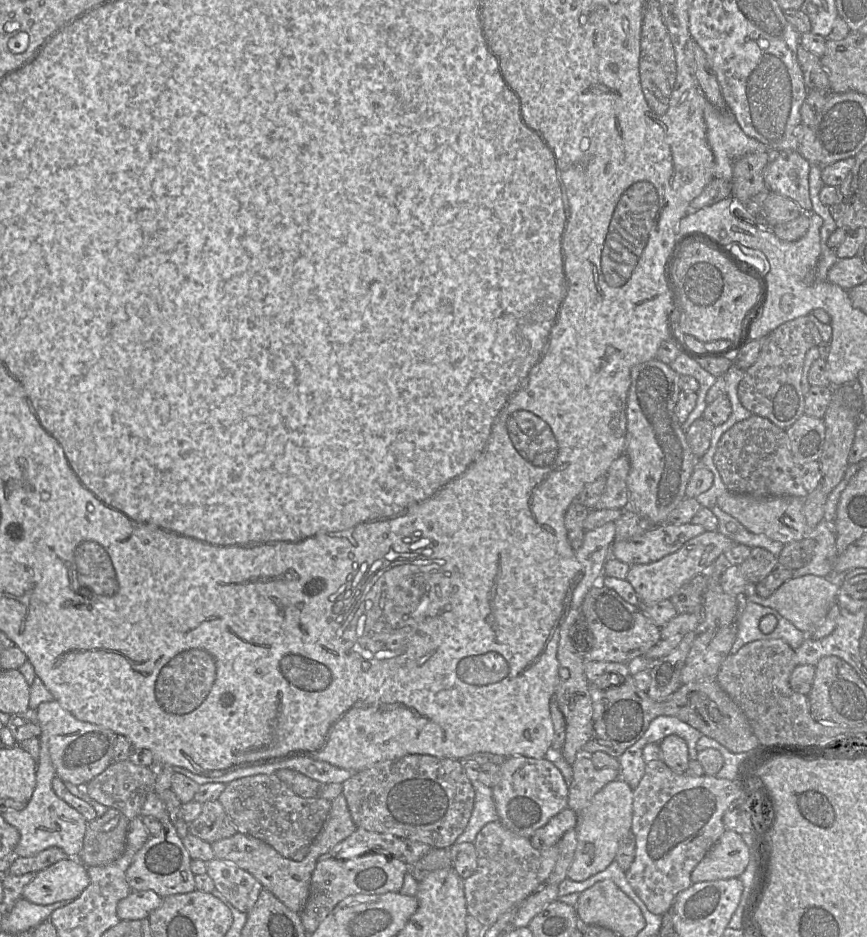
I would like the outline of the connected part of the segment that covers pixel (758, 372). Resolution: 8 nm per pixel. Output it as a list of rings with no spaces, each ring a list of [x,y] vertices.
[[[808,315],[778,326],[764,339],[757,361],[745,370],[738,386],[741,404],[753,415],[769,419],[786,430],[804,413],[805,396],[802,391],[802,373],[807,352],[822,343],[821,334]]]

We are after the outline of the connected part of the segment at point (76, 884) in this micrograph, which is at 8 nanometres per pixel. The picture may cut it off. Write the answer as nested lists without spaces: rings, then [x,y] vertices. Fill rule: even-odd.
[[[66,858],[37,872],[22,893],[22,898],[39,905],[73,901],[89,885],[87,867],[76,858]]]

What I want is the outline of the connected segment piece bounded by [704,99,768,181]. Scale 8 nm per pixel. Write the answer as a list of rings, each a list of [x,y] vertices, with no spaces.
[[[705,99],[704,119],[706,123],[707,140],[715,158],[714,178],[731,181],[733,165],[737,158],[749,153],[768,152],[764,144],[744,133],[732,113],[728,110],[717,109],[707,99]]]

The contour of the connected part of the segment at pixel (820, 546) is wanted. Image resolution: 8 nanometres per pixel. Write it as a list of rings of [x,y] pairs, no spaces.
[[[822,519],[811,530],[811,536],[815,540],[814,555],[808,564],[793,570],[794,577],[808,574],[827,577],[833,571],[832,564],[838,555],[834,525]]]

